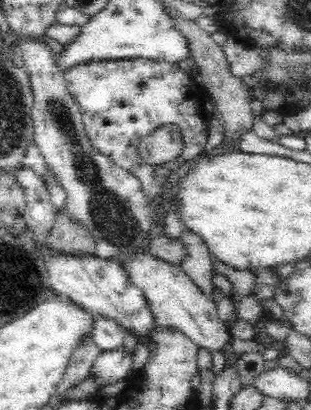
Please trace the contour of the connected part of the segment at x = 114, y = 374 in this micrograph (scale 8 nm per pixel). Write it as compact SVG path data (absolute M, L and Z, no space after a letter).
M124 346L114 351L101 352L90 369L90 375L99 385L99 389L113 385L123 378L127 379L127 373L132 369L133 356L133 353L127 352Z

